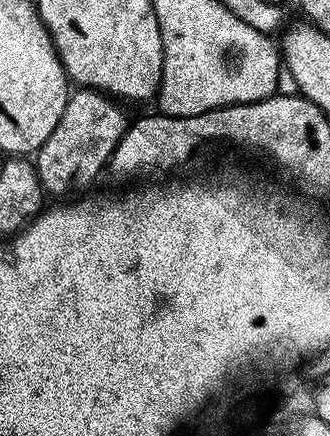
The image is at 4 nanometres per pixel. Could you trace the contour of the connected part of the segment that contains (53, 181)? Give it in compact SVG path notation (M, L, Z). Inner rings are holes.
M78 88L70 92L67 107L55 123L55 131L47 135L47 143L39 147L35 154L37 178L46 194L61 199L64 193L72 191L76 185L85 185L100 175L109 164L119 139L129 130L131 117L114 98L95 89Z

